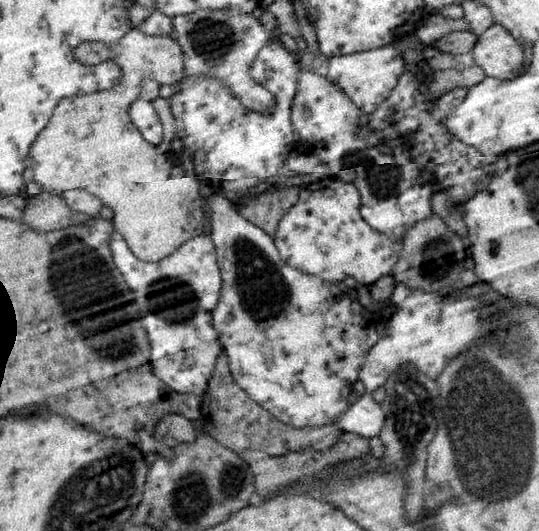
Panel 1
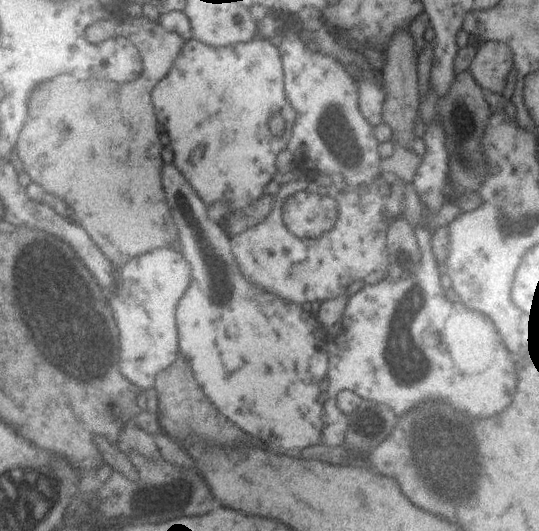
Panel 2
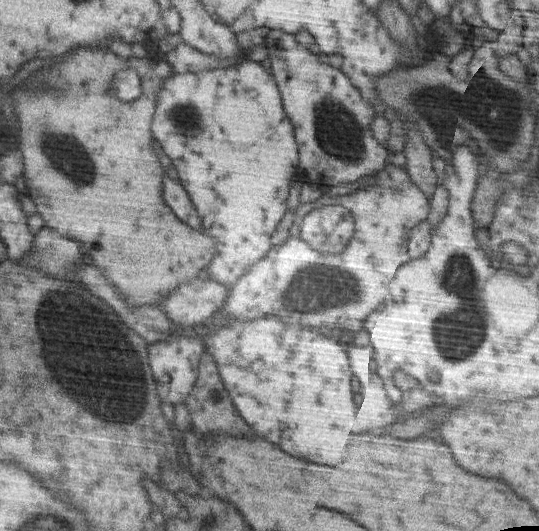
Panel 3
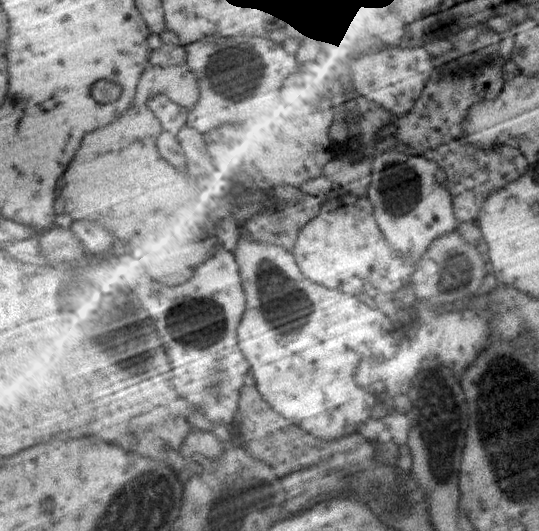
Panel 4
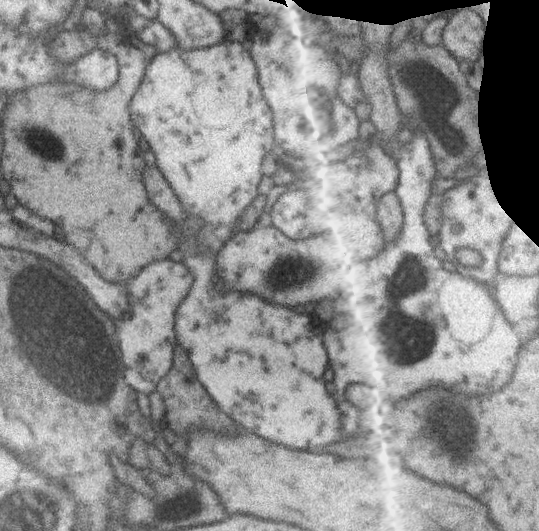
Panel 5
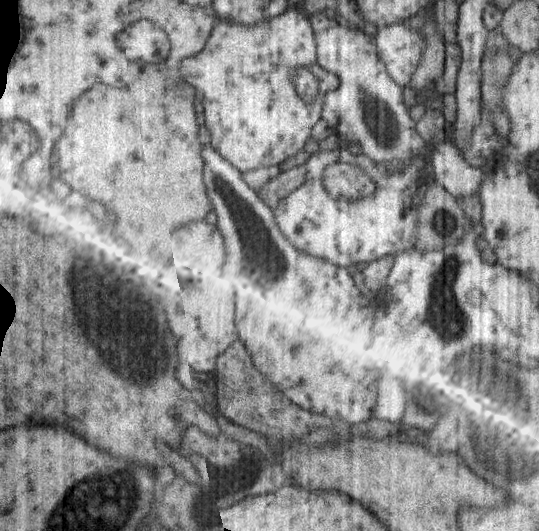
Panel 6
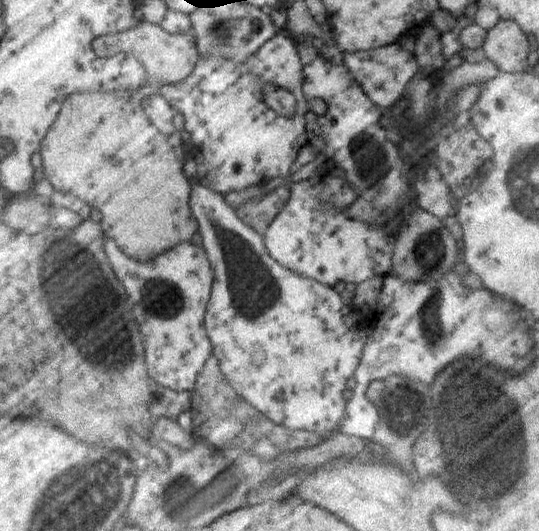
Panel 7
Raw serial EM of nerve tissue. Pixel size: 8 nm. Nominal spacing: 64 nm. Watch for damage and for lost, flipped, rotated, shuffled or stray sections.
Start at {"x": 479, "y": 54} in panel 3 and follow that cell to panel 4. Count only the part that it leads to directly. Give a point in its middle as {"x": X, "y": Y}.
{"x": 537, "y": 54}

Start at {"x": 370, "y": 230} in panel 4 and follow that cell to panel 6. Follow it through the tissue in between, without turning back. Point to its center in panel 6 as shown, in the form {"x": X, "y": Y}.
{"x": 342, "y": 232}

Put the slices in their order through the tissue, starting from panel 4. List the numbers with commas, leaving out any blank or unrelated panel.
4, 1, 7, 6, 2, 5, 3

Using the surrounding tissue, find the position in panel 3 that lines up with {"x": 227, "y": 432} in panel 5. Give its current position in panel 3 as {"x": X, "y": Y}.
{"x": 253, "y": 448}

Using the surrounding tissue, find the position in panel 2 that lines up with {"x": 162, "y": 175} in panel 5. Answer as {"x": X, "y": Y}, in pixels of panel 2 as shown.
{"x": 177, "y": 167}

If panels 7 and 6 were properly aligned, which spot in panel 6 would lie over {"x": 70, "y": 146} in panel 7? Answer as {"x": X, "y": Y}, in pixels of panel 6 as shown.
{"x": 89, "y": 141}

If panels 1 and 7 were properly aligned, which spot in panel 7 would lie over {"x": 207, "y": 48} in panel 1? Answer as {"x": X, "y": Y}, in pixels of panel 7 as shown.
{"x": 221, "y": 43}

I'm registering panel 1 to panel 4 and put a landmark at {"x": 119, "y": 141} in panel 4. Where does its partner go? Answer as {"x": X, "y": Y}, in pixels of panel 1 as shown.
{"x": 95, "y": 107}

